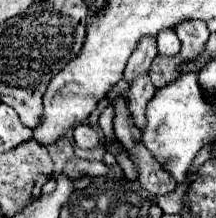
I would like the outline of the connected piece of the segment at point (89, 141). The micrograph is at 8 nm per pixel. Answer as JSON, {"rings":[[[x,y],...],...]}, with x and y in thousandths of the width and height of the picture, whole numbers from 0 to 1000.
{"rings":[[[389,564],[361,573],[361,583],[343,583],[333,628],[361,656],[361,674],[380,674],[380,683],[417,683],[417,674],[444,674],[454,665],[444,601],[417,573],[389,573]]]}

